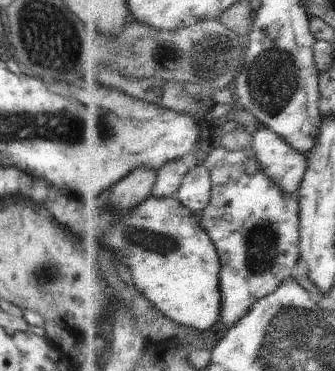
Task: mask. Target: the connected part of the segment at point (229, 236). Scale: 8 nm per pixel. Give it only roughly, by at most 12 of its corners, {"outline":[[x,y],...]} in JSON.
{"outline":[[219,147],[203,226],[232,329],[302,265],[301,193]]}

